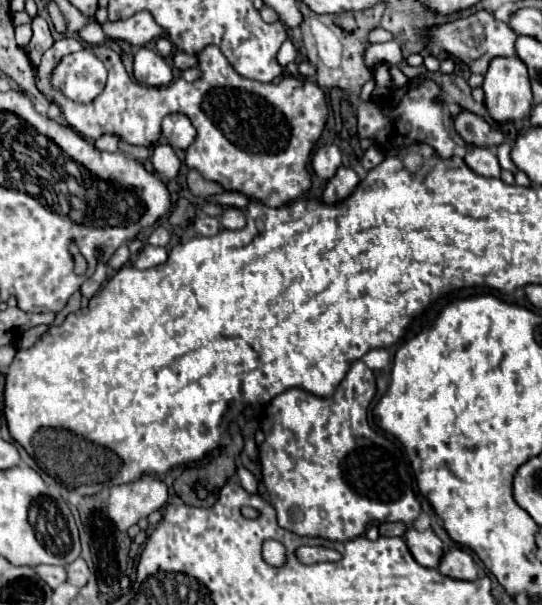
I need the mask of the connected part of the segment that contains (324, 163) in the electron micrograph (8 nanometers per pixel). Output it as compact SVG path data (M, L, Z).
M334 144L320 146L312 156L312 170L318 178L332 178L336 174L336 168L342 164L342 152Z

